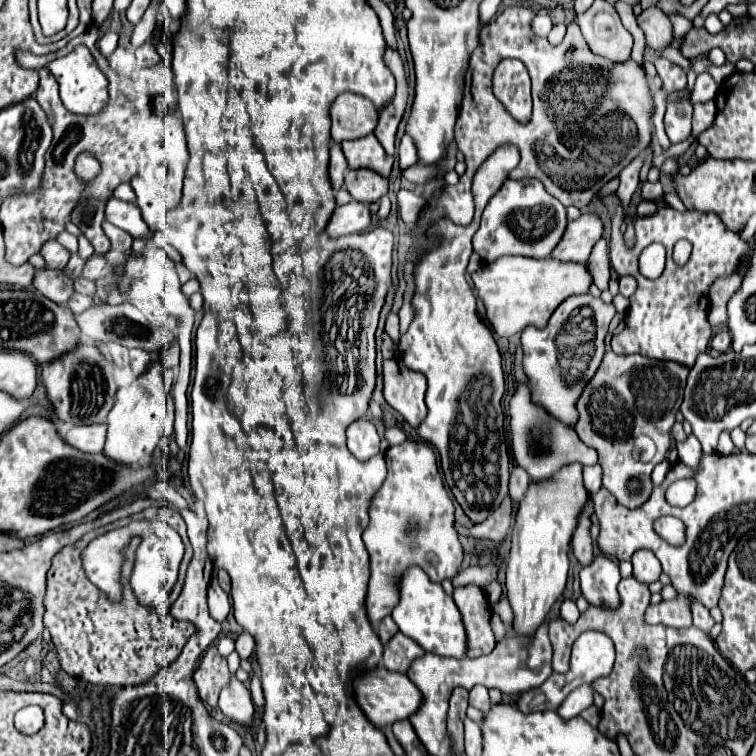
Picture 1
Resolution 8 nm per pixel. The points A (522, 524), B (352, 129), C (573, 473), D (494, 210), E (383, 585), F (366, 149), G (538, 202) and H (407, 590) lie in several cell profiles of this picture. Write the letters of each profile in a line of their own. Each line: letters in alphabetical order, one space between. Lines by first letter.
A C
B
D G
E
F
H

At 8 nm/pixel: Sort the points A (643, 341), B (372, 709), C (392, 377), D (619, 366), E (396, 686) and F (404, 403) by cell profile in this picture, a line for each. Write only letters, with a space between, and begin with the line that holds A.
A
B E
C F
D

